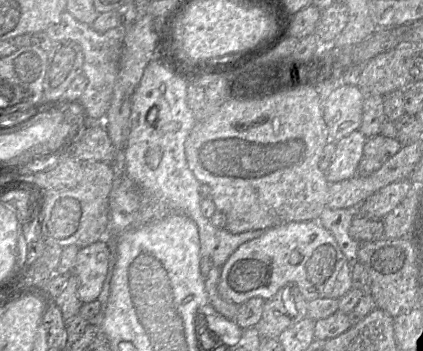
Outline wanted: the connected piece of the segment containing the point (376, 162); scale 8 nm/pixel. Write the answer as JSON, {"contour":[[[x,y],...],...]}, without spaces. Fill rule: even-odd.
{"contour":[[[376,135],[366,138],[356,176],[366,177],[378,170],[402,145],[396,138]]]}

